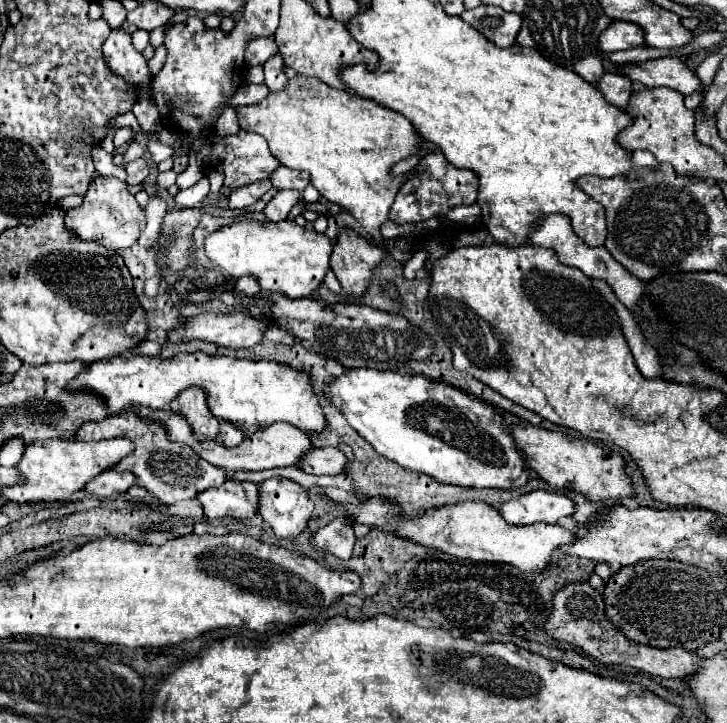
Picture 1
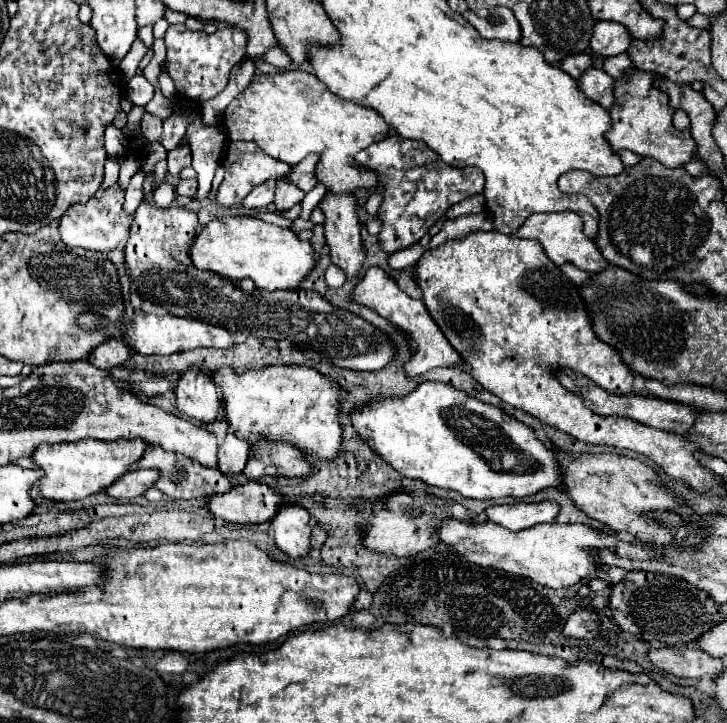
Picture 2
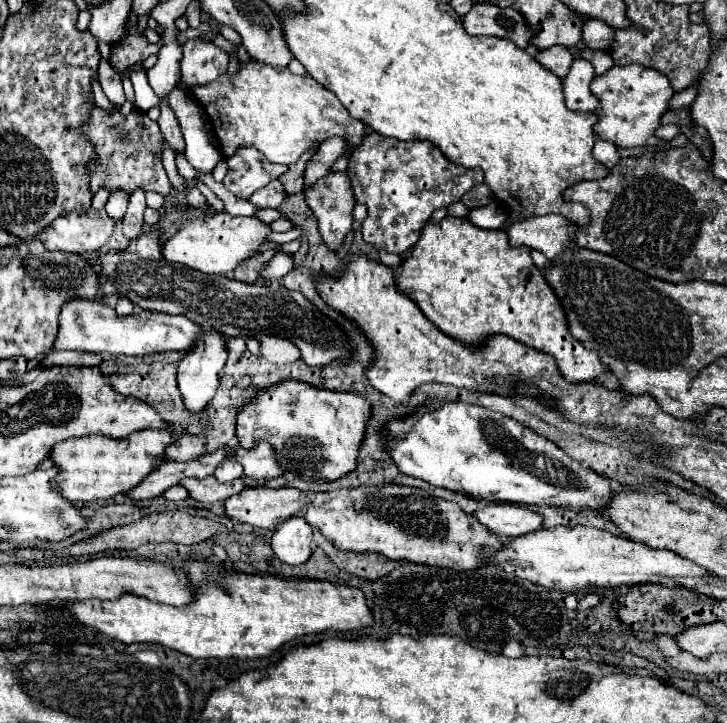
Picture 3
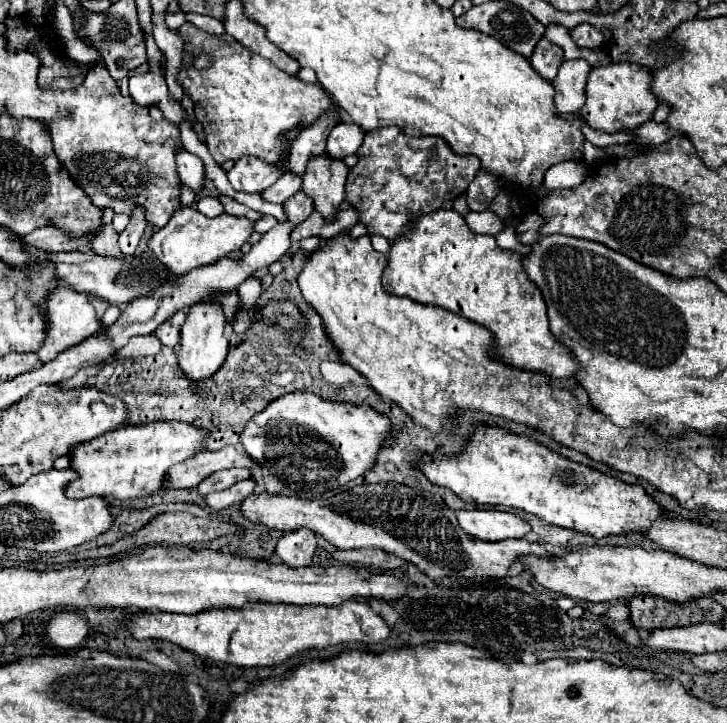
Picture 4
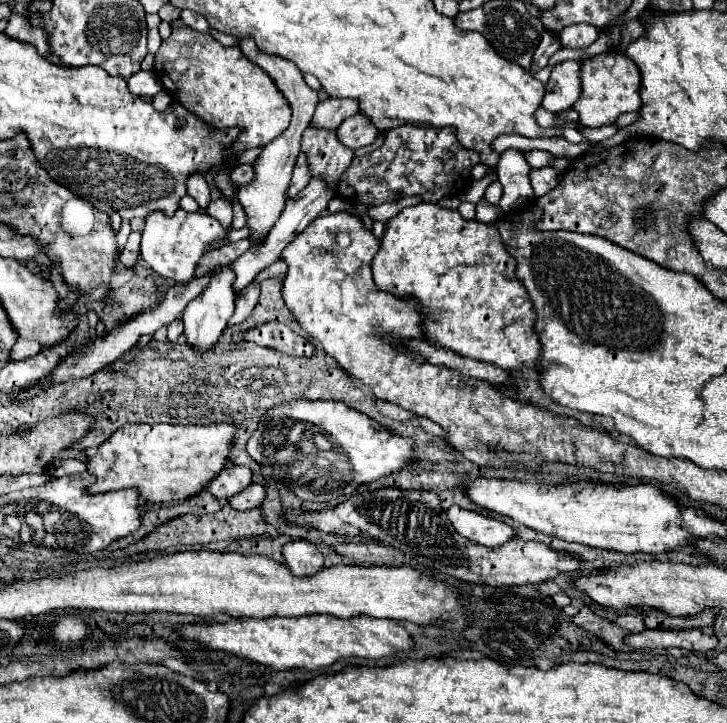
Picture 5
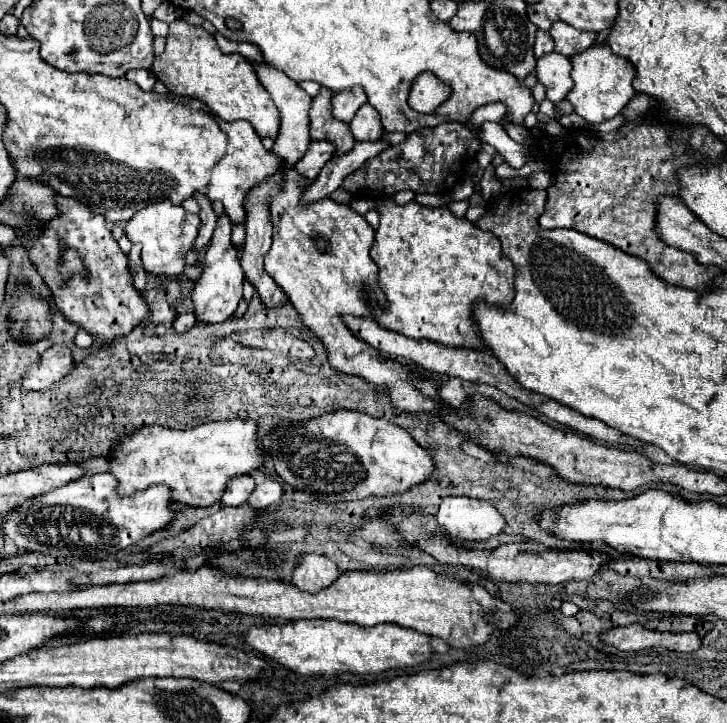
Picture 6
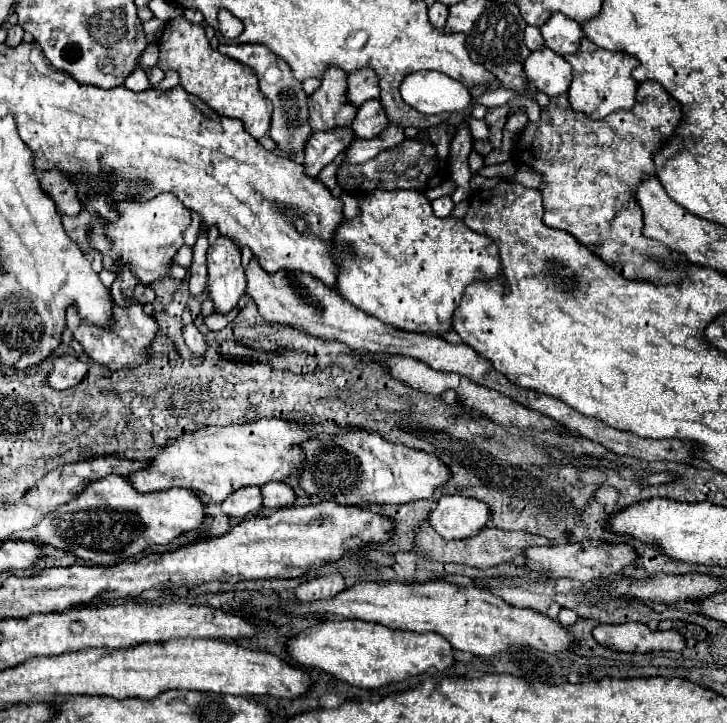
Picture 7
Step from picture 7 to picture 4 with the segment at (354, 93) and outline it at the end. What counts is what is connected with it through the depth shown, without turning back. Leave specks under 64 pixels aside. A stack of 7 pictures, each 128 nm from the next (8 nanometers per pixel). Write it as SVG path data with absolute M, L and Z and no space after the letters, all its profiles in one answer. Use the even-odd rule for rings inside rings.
M334 106L336 112L330 114L326 112L324 116L320 116L318 120L314 120L310 124L310 128L304 128L304 132L296 138L296 142L292 144L292 152L290 152L290 160L288 160L288 170L302 176L306 170L306 164L312 156L318 156L324 152L324 144L326 138L330 134L330 130L334 128L334 124L338 124L340 120L340 108Z

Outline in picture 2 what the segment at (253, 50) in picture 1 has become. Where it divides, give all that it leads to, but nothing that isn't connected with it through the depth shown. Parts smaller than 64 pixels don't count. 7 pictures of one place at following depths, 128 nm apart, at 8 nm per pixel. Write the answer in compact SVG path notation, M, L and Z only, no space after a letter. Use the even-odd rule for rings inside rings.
M272 48L272 50L268 50L266 54L262 54L262 56L256 58L256 60L264 60L264 62L276 66L276 68L282 68L282 70L286 70L286 68L292 66L292 60L290 60L280 48Z

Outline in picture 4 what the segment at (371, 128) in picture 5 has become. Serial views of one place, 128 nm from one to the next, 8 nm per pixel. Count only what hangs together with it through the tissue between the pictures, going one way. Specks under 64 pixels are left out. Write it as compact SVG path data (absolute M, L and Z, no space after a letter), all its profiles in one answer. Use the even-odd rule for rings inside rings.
M340 122L332 128L330 136L328 136L328 146L326 146L326 154L332 158L346 158L348 154L356 154L356 150L360 148L364 140L364 130L354 124L354 122Z

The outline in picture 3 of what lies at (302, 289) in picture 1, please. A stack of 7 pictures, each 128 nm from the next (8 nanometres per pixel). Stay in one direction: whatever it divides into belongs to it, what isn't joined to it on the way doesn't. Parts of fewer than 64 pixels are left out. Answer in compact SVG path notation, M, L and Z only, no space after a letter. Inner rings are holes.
M218 212L214 216L198 216L186 220L182 228L162 244L162 256L168 262L178 262L206 274L232 276L236 264L248 260L254 250L266 244L264 238L268 234L270 234L268 224L260 222L254 216L250 218L230 216L228 212ZM276 252L276 256L268 264L268 268L260 274L260 278L264 278L264 280L278 280L278 278L286 276L290 270L292 270L292 256L284 254L284 252Z

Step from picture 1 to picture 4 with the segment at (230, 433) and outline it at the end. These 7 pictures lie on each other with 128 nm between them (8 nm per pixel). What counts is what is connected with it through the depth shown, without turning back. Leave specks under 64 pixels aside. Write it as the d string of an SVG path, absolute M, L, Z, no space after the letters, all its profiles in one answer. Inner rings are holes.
M228 468L228 470L220 470L220 472L214 472L212 476L204 478L200 484L198 484L198 492L202 494L210 494L210 492L218 492L218 490L224 490L224 488L230 488L232 484L240 482L240 480L248 480L252 474L248 472L248 468Z

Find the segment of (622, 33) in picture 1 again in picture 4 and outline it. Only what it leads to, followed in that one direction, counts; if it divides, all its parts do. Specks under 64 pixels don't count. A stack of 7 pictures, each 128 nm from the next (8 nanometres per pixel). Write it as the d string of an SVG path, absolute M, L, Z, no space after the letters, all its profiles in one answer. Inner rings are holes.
M578 24L576 28L570 30L570 36L580 48L598 48L602 46L602 40L604 40L602 32L590 24Z

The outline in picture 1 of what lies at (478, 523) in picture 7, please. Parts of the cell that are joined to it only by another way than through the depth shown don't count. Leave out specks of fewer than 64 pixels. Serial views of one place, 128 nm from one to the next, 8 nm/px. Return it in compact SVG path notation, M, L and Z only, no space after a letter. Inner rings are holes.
M534 490L530 494L518 496L502 504L498 512L508 524L514 524L514 526L536 524L536 522L556 524L560 518L574 514L574 502L560 492Z

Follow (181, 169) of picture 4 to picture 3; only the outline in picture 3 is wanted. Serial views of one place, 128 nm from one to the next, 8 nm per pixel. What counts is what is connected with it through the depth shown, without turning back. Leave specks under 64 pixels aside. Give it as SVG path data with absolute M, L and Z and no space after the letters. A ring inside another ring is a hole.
M164 104L160 106L160 128L162 128L162 134L164 134L164 140L168 142L168 146L176 152L176 154L184 154L184 138L182 138L182 132L178 128L178 120L174 120L174 112L170 112L170 108Z

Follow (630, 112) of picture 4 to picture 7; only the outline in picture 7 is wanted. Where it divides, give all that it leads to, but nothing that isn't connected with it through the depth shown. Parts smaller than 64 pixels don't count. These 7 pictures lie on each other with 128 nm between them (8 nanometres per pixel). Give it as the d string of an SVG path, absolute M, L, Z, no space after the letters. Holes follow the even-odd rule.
M582 40L578 52L564 56L574 70L572 84L568 88L568 98L572 108L576 112L584 112L592 120L602 120L612 112L618 110L630 110L636 102L636 80L632 78L632 70L638 66L638 60L634 56L628 56L626 52L612 52L598 48L590 40Z

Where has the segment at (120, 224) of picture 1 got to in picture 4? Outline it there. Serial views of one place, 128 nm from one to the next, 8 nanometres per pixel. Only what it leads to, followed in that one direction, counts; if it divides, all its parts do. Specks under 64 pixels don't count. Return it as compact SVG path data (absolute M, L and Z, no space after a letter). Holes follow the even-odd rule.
M38 228L36 232L20 238L20 242L24 246L32 246L36 250L44 250L44 252L74 252L80 248L80 244L88 242L88 240L68 240L68 236L64 232L60 232L58 228Z

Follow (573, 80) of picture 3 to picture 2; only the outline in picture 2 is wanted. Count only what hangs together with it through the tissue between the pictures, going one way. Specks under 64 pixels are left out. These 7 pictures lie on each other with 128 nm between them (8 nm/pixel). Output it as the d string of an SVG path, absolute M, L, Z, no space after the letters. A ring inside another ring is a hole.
M590 68L588 72L584 72L584 76L580 76L580 80L576 84L578 84L578 90L586 98L590 98L592 102L596 102L608 110L614 104L612 82L614 82L614 78L610 78L604 70Z

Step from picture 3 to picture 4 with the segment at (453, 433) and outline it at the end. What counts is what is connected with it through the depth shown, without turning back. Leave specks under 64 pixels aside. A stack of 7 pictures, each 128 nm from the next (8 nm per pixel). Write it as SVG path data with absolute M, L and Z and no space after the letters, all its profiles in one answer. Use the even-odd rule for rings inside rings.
M478 426L474 430L470 446L462 454L444 456L444 458L430 458L430 456L422 454L418 460L418 468L426 474L426 478L432 484L450 488L464 502L524 510L528 514L538 516L544 524L584 532L584 534L590 534L594 540L600 540L606 536L624 536L630 532L644 536L654 520L666 516L662 506L642 488L642 484L626 484L626 482L606 476L594 468L588 468L584 464L562 458L562 456L554 454L552 450L548 450L546 446L538 444L536 440L510 434L508 430L502 430L502 428Z

